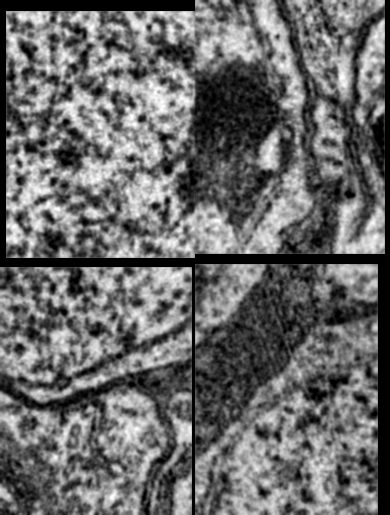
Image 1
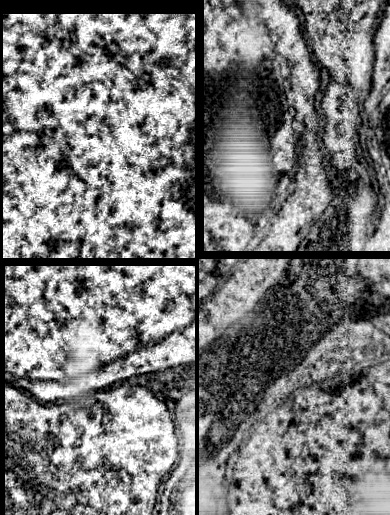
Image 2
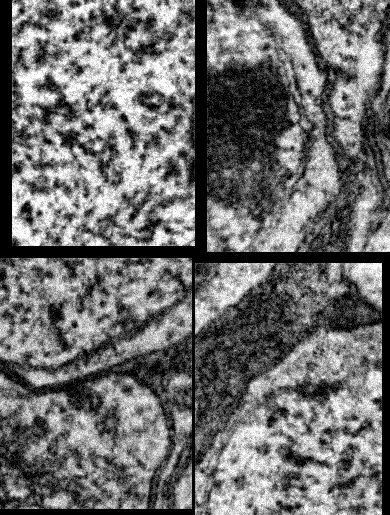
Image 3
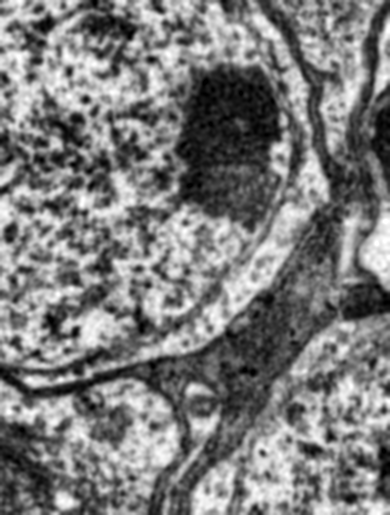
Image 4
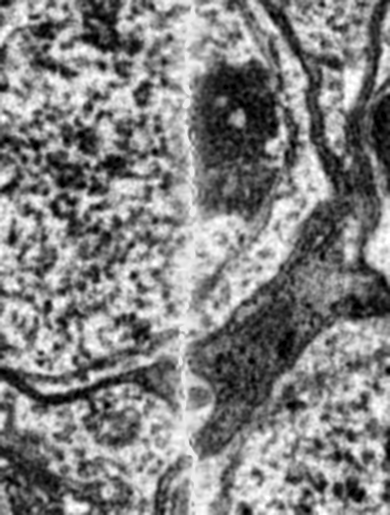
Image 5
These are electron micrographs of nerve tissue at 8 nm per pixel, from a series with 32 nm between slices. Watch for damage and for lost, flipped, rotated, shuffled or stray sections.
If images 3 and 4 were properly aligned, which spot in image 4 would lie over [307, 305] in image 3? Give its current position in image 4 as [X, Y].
[318, 300]

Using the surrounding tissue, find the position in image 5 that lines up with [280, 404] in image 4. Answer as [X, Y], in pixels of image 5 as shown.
[279, 399]

